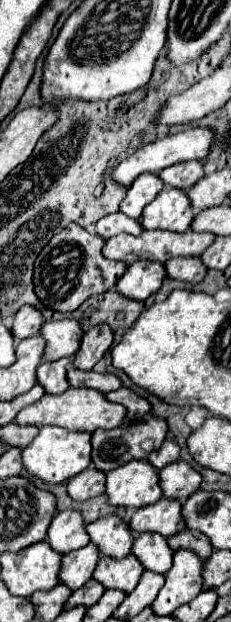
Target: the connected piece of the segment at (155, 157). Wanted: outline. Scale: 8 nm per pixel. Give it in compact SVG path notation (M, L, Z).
M192 127L188 131L182 131L182 133L174 133L174 135L168 135L168 137L162 137L154 143L148 143L144 147L140 147L138 151L134 151L130 157L126 157L124 161L118 163L118 167L110 173L112 181L120 187L128 187L138 175L142 173L158 173L162 171L164 167L170 167L170 165L176 165L176 163L182 163L182 161L194 161L194 159L202 159L208 155L210 151L210 145L212 145L212 133L208 129L202 129L202 127Z

